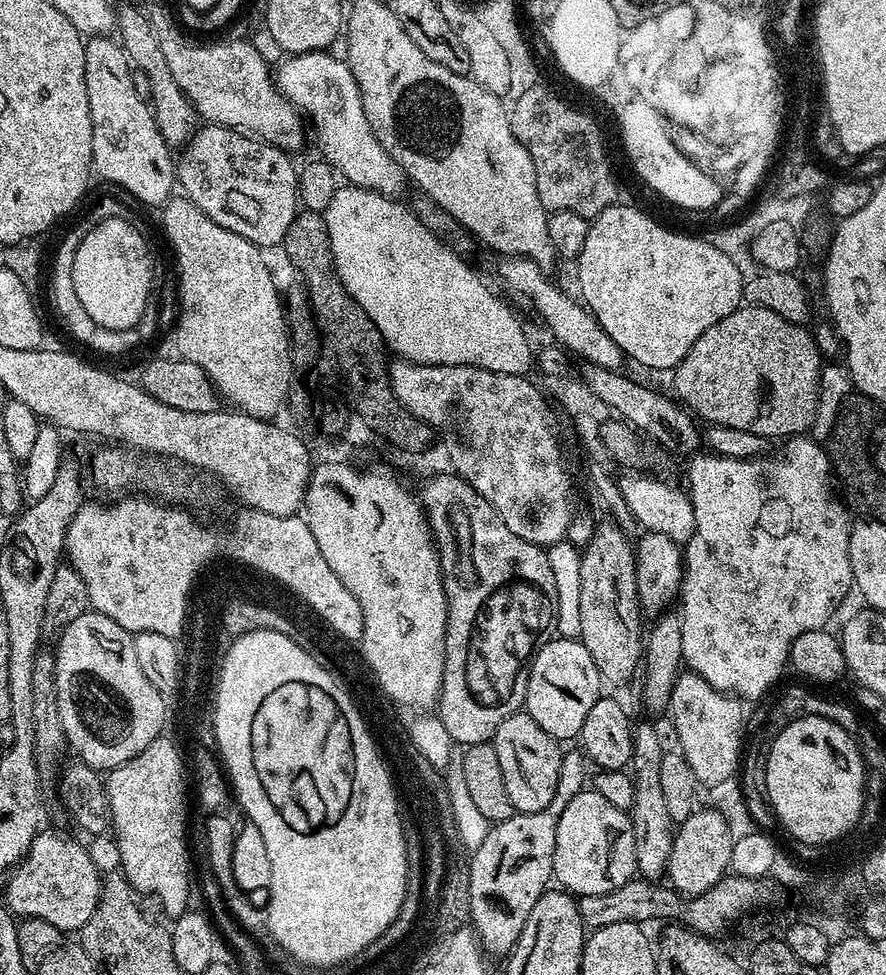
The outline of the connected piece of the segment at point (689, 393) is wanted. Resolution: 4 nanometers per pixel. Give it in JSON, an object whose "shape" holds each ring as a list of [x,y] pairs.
{"shape":[[[741,306],[735,308],[730,314],[726,314],[726,318],[722,318],[722,322],[714,322],[714,326],[710,326],[710,330],[706,330],[706,334],[702,334],[702,338],[698,338],[698,342],[694,342],[694,346],[690,346],[690,350],[686,354],[686,358],[682,358],[682,362],[677,364],[671,373],[672,384],[676,387],[674,396],[677,401],[693,417],[699,418],[708,424],[717,424],[718,426],[734,426],[734,430],[750,430],[750,434],[758,434],[769,438],[791,438],[807,433],[811,429],[814,422],[814,414],[818,410],[818,398],[820,397],[820,369],[822,367],[822,359],[820,360],[820,352],[816,349],[816,340],[808,333],[809,329],[803,324],[795,324],[794,322],[786,322],[786,318],[774,314],[774,310],[766,310],[765,308],[753,308],[751,306]]]}

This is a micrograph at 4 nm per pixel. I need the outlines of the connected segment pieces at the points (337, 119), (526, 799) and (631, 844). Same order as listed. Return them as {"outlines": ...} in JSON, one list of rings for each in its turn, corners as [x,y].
{"outlines":[[[[325,50],[323,52],[297,52],[289,55],[285,59],[288,61],[280,69],[278,67],[275,69],[276,87],[306,117],[311,135],[312,132],[316,135],[316,144],[320,147],[319,155],[327,160],[343,179],[345,176],[348,179],[345,181],[351,187],[365,188],[393,198],[403,197],[406,177],[402,166],[398,166],[398,162],[394,158],[390,158],[390,154],[384,149],[382,142],[378,142],[378,138],[366,118],[362,94],[358,90],[358,82],[354,78],[354,74],[341,57],[339,60],[338,57],[331,56],[332,54],[331,51]]],[[[521,710],[510,714],[510,718],[506,718],[502,726],[498,726],[490,742],[494,750],[498,750],[498,762],[502,765],[502,778],[506,782],[506,794],[510,794],[513,809],[517,813],[522,813],[541,811],[549,806],[558,787],[558,772],[562,755],[561,741],[546,734],[546,730],[542,730],[542,726],[538,726],[538,722],[534,722],[534,718],[530,718],[528,712]]],[[[585,790],[577,794],[576,798],[571,799],[563,810],[562,816],[557,819],[557,837],[554,838],[554,854],[553,854],[553,872],[555,883],[559,885],[565,892],[571,892],[573,896],[579,898],[586,894],[610,894],[610,890],[618,890],[618,886],[626,886],[626,882],[630,882],[637,875],[636,866],[636,835],[632,829],[632,817],[625,809],[614,806],[610,802],[606,802],[606,798],[602,798],[602,794],[598,794],[594,790]]]]}

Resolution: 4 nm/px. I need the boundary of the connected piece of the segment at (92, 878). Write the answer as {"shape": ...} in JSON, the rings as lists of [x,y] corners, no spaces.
{"shape":[[[45,827],[36,833],[23,860],[12,869],[4,888],[6,907],[17,917],[45,919],[58,930],[76,934],[91,918],[100,901],[101,869],[96,869],[92,856],[64,832]]]}

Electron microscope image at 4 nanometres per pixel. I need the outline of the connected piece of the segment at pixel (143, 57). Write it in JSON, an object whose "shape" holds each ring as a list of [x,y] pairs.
{"shape":[[[121,7],[118,12],[119,32],[118,43],[128,56],[128,63],[144,76],[146,96],[153,114],[156,115],[156,125],[162,138],[170,146],[187,144],[198,131],[196,108],[190,102],[190,98],[186,98],[178,82],[174,82],[174,74],[170,74],[170,66],[166,66],[166,54],[162,54],[162,46],[150,26],[148,17],[139,7],[124,9]]]}

